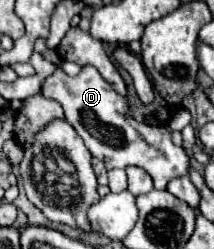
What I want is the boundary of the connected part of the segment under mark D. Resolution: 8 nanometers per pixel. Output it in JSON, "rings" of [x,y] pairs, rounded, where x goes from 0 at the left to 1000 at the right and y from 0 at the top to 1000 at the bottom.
{"rings":[[[266,261],[257,293],[201,325],[192,373],[285,414],[304,446],[304,478],[388,550],[425,622],[472,639],[500,679],[603,671],[603,663],[668,671],[715,711],[734,759],[771,759],[799,719],[883,695],[883,631],[855,590],[827,590],[799,566],[790,518],[752,502],[724,510],[687,494],[640,494],[621,470],[603,470],[593,398],[565,390],[463,301],[444,269],[388,269],[388,285],[360,309],[322,309]]]}

